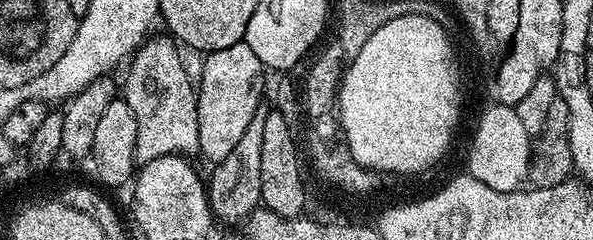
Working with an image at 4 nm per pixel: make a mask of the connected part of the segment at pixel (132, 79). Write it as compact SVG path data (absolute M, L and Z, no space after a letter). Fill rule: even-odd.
M148 36L130 58L131 74L121 81L122 100L133 107L137 115L137 147L135 159L140 166L148 165L153 159L172 155L199 153L197 139L197 96L193 77L183 66L180 46L170 36Z

